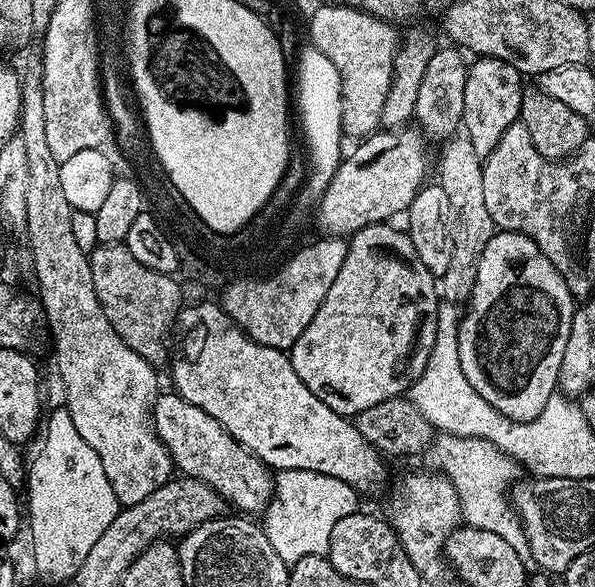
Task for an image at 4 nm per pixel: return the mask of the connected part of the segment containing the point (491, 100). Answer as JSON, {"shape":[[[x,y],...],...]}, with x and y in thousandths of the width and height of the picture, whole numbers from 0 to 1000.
{"shape":[[[808,95],[795,104],[787,109],[783,126],[783,174],[776,223],[787,230],[792,245],[797,247],[797,262],[812,269],[827,261],[830,249],[837,249],[844,228],[850,228],[857,213],[872,206],[874,175],[884,150],[882,145],[874,145],[877,124],[864,112],[829,95]]]}

